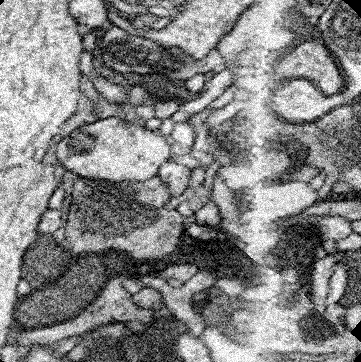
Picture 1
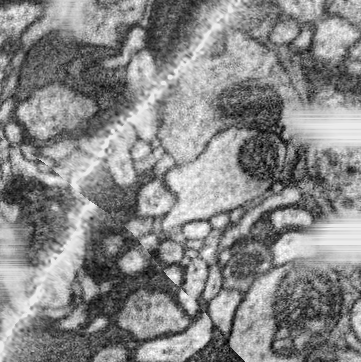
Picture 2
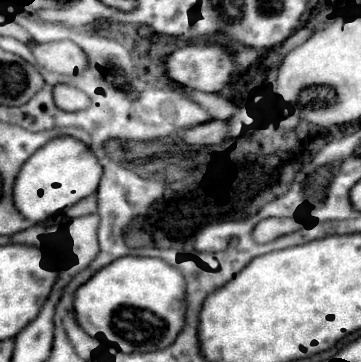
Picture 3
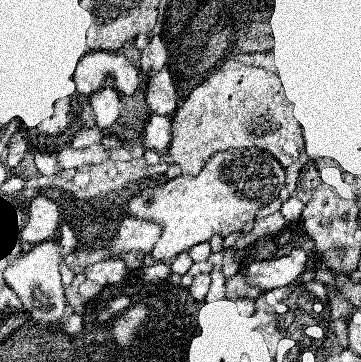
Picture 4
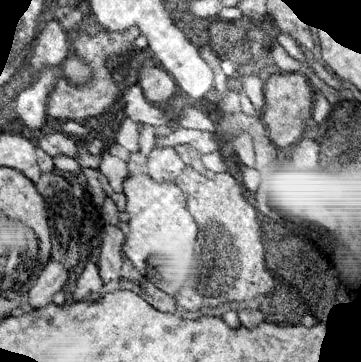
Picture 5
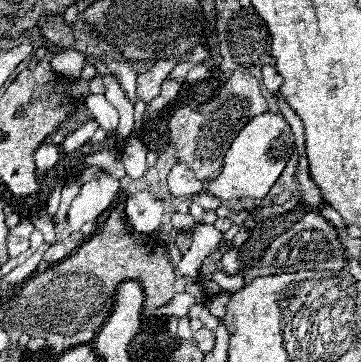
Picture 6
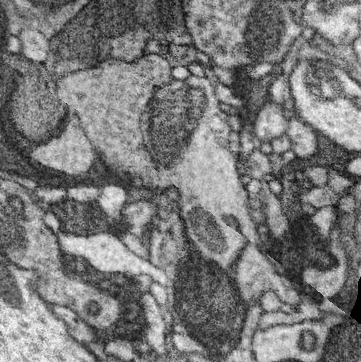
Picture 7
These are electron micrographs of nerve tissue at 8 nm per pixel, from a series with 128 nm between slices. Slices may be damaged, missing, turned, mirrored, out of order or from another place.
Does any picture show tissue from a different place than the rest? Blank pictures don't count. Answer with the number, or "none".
3

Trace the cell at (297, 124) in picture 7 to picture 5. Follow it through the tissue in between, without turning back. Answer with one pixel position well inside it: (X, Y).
(18, 153)

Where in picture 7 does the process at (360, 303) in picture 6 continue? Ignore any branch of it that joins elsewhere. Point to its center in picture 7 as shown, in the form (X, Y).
(329, 98)

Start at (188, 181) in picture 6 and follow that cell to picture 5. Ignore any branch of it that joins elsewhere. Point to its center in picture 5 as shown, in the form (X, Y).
(163, 164)

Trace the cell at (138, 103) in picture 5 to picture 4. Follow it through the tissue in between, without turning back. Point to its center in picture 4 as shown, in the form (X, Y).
(109, 272)

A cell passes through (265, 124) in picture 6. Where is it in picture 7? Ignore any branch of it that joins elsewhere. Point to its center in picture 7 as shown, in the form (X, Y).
(189, 135)

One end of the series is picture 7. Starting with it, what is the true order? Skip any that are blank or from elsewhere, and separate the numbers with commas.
7, 4, 2, 5, 1, 6

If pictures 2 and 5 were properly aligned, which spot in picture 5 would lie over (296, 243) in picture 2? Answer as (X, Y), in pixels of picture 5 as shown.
(62, 259)

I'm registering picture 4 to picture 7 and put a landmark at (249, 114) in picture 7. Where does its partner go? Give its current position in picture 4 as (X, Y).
(250, 250)

